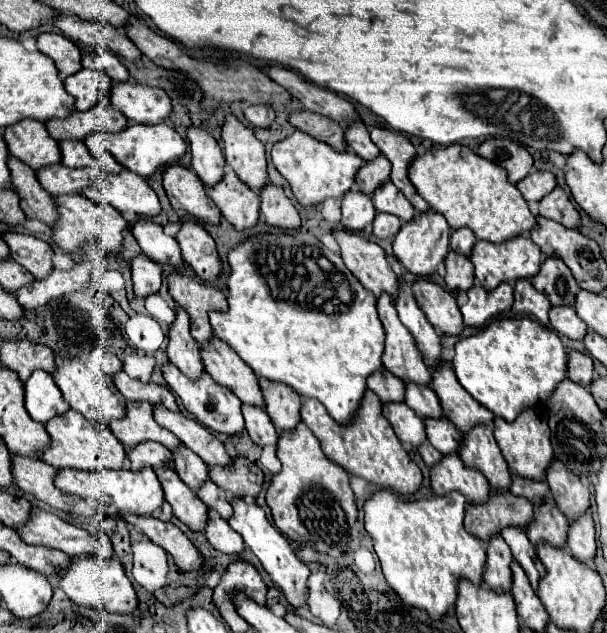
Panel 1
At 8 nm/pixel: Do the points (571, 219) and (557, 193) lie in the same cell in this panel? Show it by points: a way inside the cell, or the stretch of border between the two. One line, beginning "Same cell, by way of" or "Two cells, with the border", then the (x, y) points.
Same cell, by way of (563, 198)

